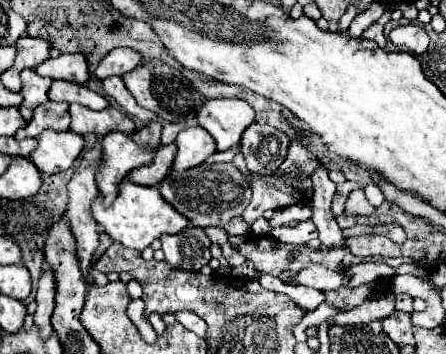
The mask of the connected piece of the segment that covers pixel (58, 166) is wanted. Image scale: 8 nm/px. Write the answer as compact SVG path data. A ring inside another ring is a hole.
M45 130L37 140L39 146L29 154L29 160L45 176L71 168L73 160L83 150L83 136L75 132Z

